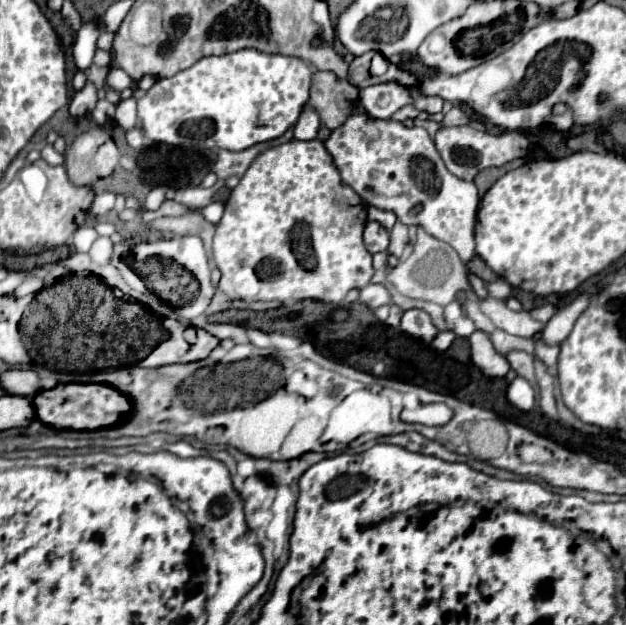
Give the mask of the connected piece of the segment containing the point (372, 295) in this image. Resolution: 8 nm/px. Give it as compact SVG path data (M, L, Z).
M369 283L369 285L365 285L361 289L359 301L365 303L367 307L371 307L371 309L379 309L383 305L391 305L391 293L387 291L385 285L373 285L373 283Z

